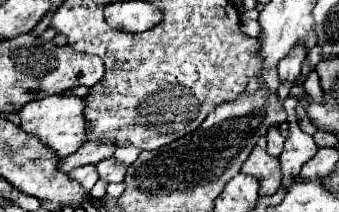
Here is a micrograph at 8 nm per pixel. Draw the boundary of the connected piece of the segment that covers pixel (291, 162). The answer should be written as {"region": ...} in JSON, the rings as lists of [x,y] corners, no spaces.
{"region":[[[288,96],[284,100],[284,108],[288,114],[288,124],[290,124],[290,134],[284,142],[284,152],[280,154],[280,164],[282,164],[282,174],[284,174],[284,182],[282,186],[288,188],[294,178],[300,174],[300,168],[316,154],[318,146],[314,142],[312,136],[304,134],[298,126],[298,114],[296,114],[296,106],[302,98],[296,96]]]}

